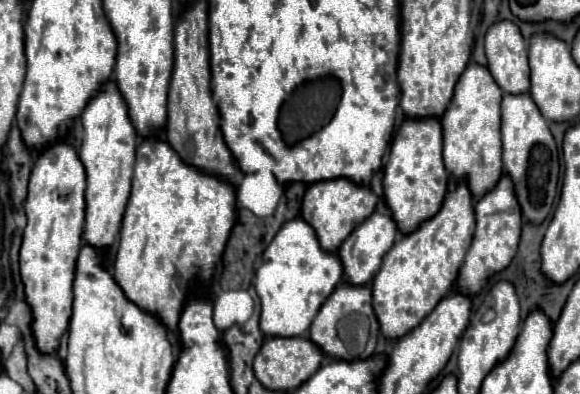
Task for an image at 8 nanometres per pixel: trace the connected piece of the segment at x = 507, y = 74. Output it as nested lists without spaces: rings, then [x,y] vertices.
[[[497,20],[485,34],[487,68],[503,92],[529,92],[525,40],[511,20]]]

